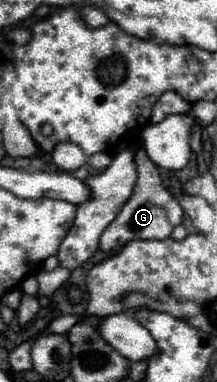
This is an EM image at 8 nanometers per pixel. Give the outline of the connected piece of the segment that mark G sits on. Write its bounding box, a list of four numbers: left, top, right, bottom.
[101,150,183,252]

